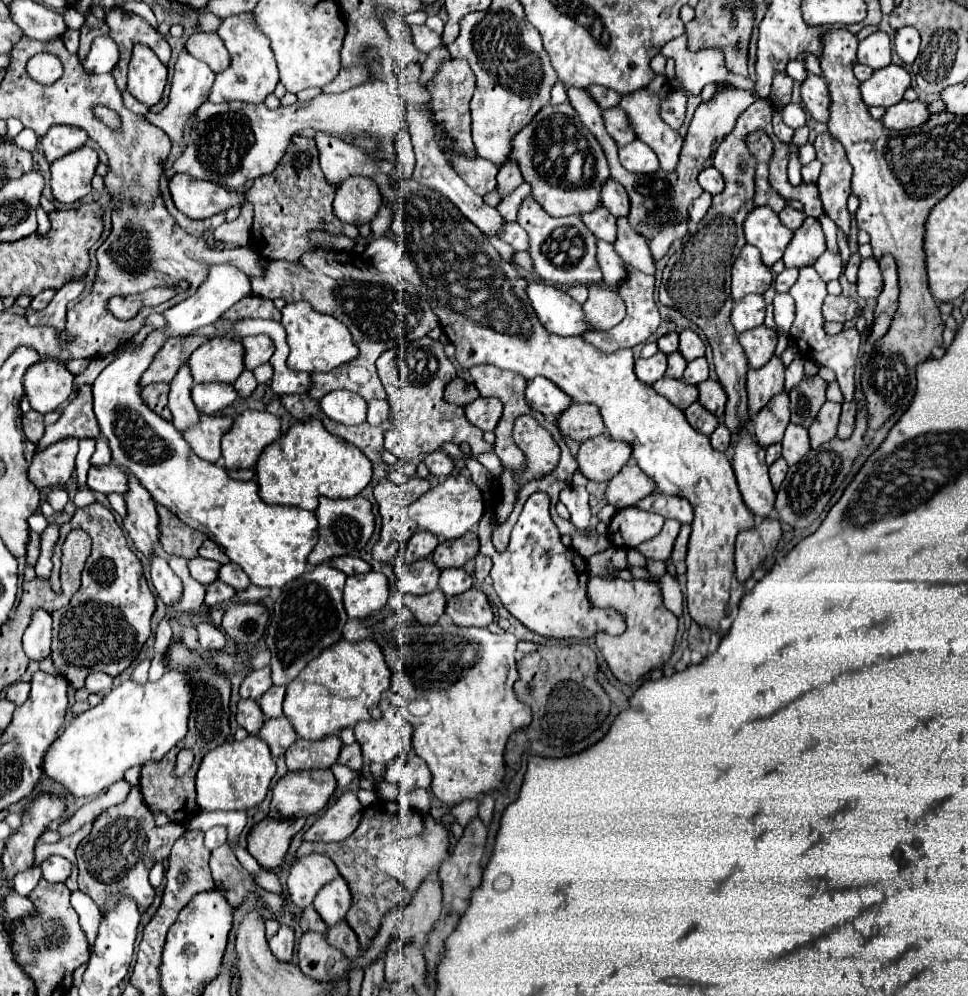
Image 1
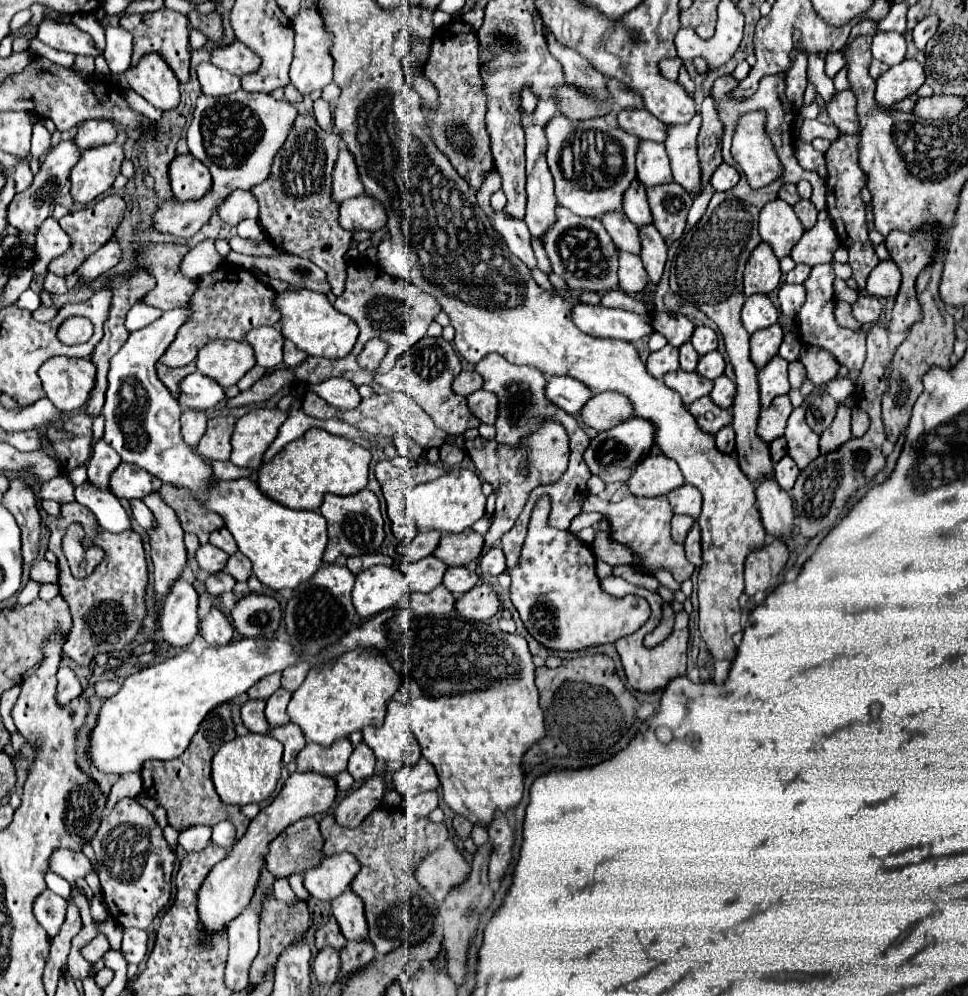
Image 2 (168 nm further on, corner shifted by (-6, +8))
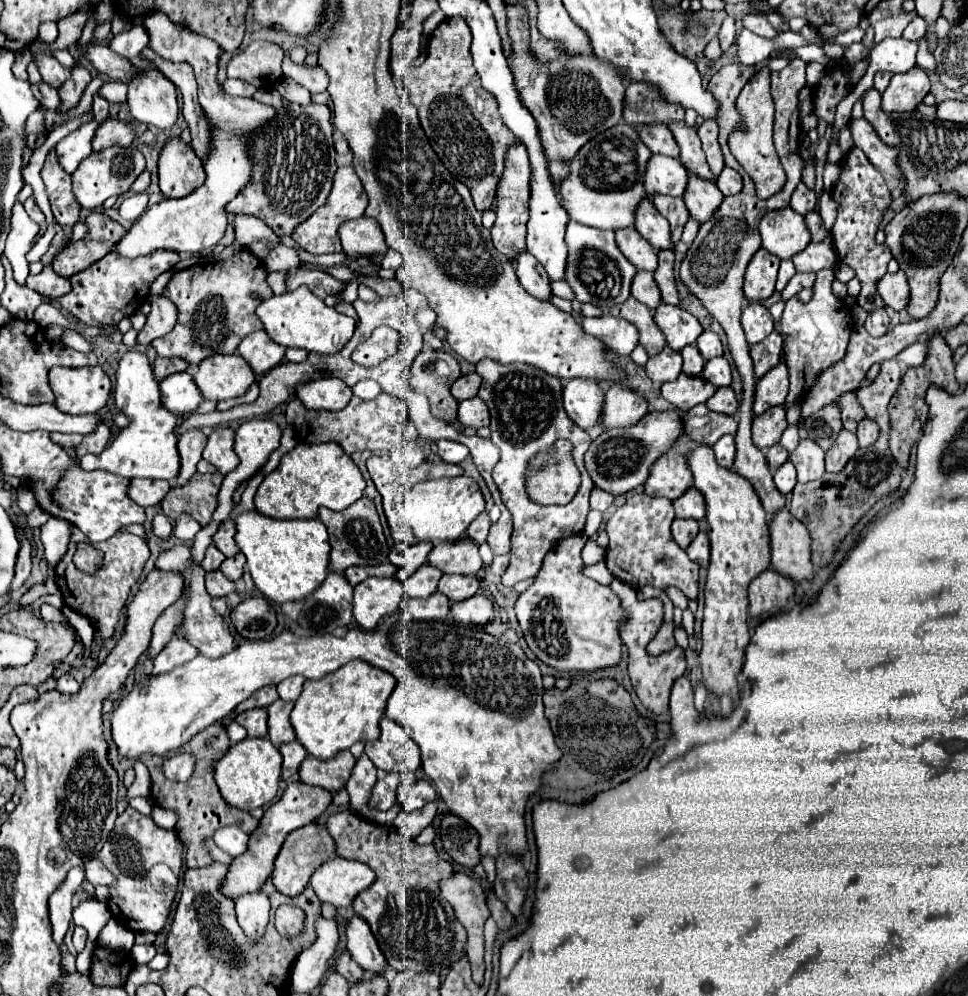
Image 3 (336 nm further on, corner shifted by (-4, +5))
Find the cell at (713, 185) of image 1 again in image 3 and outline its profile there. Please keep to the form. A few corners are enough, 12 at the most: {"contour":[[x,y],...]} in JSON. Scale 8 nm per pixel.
{"contour":[[723,168],[717,188],[725,194],[737,194],[743,188],[741,174]]}

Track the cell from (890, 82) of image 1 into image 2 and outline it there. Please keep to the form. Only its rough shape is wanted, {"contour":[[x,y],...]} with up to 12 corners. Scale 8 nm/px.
{"contour":[[905,59],[877,77],[875,99],[889,107],[925,83],[915,59]]}

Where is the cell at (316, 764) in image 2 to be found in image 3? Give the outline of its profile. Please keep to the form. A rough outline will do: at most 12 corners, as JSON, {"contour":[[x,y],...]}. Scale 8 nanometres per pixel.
{"contour":[[349,750],[327,762],[307,756],[303,784],[333,794],[347,784],[357,760]]}

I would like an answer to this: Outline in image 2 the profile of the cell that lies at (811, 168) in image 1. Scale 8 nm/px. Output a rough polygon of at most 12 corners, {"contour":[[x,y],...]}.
{"contour":[[811,143],[795,145],[797,161],[803,169],[815,171],[825,179],[823,153]]}

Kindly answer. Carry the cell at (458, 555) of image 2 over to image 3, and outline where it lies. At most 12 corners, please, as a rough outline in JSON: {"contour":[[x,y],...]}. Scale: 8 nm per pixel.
{"contour":[[439,542],[429,564],[443,574],[477,574],[479,546]]}

